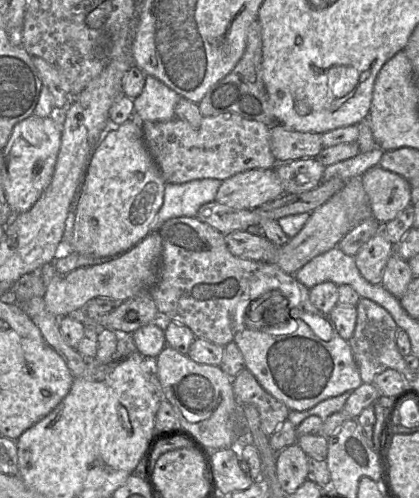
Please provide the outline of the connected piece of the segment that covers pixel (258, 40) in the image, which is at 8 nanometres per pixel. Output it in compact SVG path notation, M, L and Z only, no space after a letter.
M254 20L247 32L245 52L234 67L223 79L214 84L198 103L199 110L204 116L216 116L230 112L239 114L249 120L260 121L267 126L276 124L271 113L269 96L262 75L262 26L259 20Z

